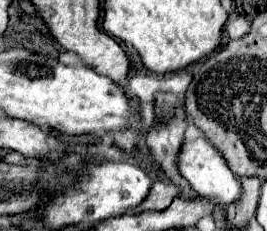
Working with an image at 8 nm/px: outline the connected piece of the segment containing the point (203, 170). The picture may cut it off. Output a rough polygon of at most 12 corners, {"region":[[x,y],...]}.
{"region":[[205,137],[183,141],[177,169],[197,195],[229,207],[239,177]]}

